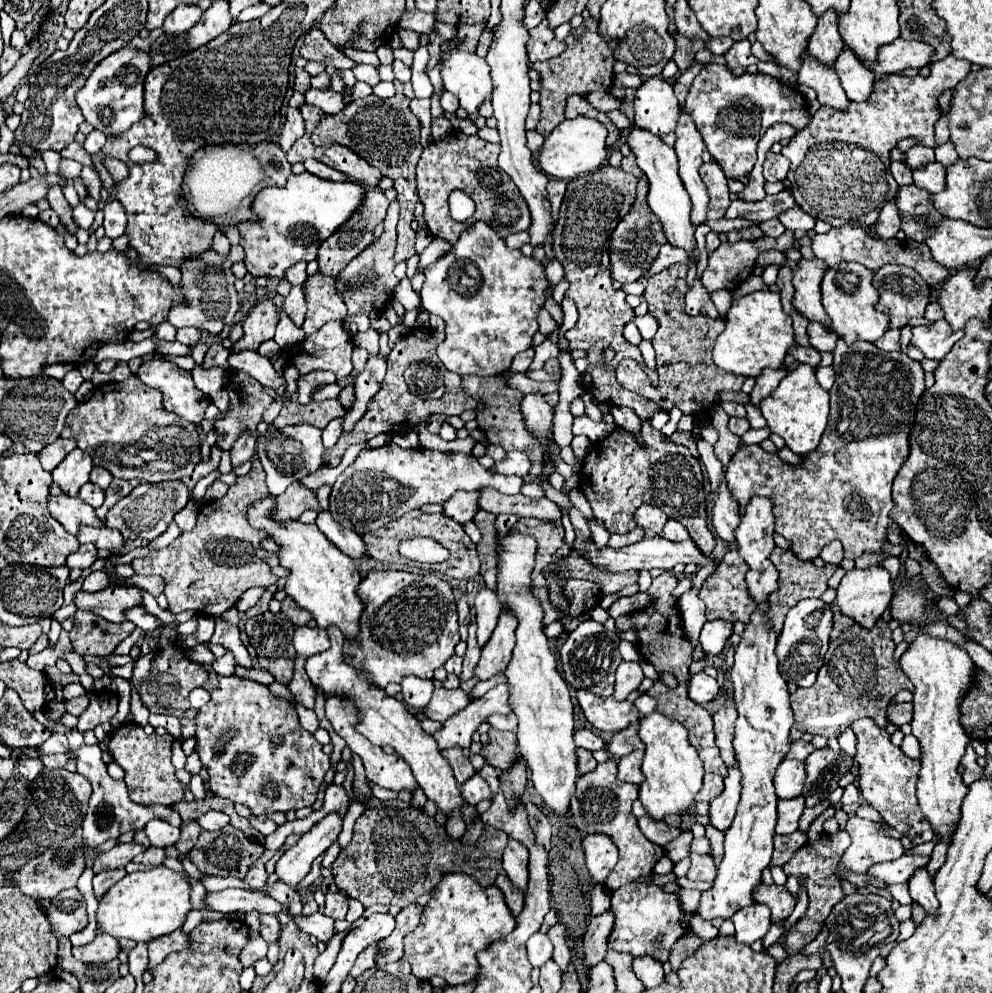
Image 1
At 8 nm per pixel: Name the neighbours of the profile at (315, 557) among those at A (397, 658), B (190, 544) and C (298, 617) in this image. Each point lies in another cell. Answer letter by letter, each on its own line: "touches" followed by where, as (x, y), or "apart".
A: touches (362, 612)
B: touches (253, 525)
C: touches (301, 607)

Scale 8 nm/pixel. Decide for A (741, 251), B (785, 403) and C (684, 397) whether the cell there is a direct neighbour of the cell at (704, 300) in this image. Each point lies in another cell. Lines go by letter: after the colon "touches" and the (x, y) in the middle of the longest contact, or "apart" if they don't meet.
A: touches (704, 285)
B: apart
C: touches (685, 305)

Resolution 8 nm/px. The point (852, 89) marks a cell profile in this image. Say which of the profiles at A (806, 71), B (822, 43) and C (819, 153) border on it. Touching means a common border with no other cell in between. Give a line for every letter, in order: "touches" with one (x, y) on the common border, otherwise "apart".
A: touches (841, 85)
B: touches (837, 57)
C: touches (868, 96)

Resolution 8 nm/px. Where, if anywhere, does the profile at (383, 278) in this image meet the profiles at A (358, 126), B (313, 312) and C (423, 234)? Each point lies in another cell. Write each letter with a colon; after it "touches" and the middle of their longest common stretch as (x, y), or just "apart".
A: touches (396, 231)
B: touches (342, 295)
C: apart

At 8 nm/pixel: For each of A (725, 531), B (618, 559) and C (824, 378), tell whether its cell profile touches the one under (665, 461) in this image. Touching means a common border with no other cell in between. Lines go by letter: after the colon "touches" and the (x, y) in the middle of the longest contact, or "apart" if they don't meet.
A: touches (713, 531)
B: touches (698, 548)
C: apart

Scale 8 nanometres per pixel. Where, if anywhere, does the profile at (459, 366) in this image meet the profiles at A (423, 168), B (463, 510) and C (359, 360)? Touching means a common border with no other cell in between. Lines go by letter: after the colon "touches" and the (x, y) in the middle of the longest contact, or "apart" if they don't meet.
A: touches (482, 221)
B: apart
C: apart

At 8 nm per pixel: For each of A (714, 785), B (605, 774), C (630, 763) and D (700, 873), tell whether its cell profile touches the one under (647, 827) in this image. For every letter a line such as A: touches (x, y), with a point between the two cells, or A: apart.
A: apart
B: touches (646, 837)
C: apart
D: apart

